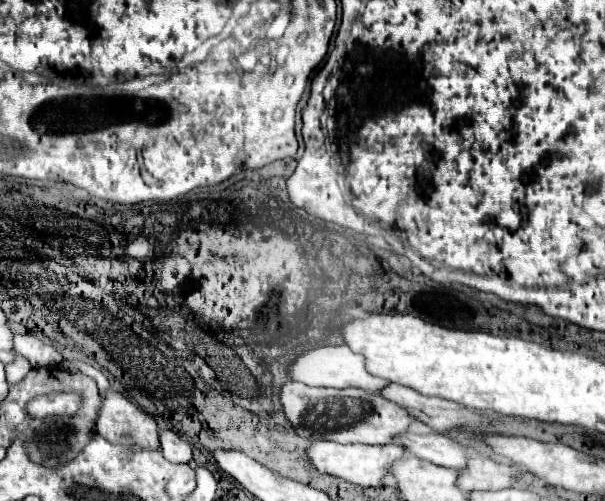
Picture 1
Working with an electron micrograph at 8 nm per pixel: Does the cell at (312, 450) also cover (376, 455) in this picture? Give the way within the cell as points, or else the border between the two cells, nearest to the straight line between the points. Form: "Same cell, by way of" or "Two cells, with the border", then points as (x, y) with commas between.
Same cell, by way of (344, 451)

